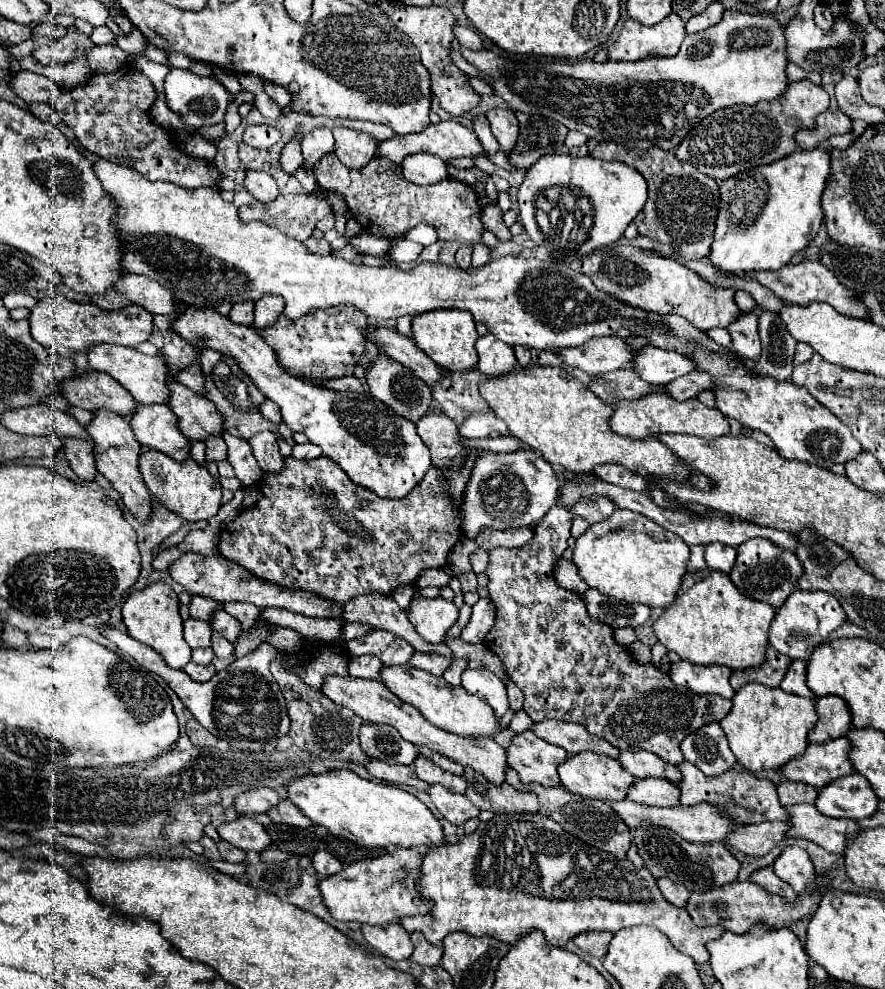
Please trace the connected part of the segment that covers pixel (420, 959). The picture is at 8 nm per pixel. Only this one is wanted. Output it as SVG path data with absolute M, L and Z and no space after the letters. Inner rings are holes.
M412 933L410 939L414 943L414 953L410 955L412 963L418 963L418 965L438 965L440 963L440 957L442 957L440 945L428 943L422 933Z

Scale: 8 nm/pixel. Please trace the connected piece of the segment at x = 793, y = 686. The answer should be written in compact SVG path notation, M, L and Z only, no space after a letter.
M792 661L790 673L786 673L780 689L786 693L792 693L792 695L814 699L814 693L806 685L806 663L804 661Z

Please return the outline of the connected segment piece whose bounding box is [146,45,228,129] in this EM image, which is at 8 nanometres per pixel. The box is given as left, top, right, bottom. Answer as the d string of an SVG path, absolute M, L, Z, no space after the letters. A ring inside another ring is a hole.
M148 45L146 57L168 67L168 75L164 81L166 103L168 103L170 111L178 113L178 117L182 119L184 125L188 125L192 129L200 129L200 127L208 127L208 125L216 125L216 123L224 121L224 113L228 107L228 95L226 95L226 89L222 83L212 81L210 77L200 77L200 75L192 73L190 69L178 69L174 65L170 65L166 53L158 51L158 47L154 47L154 45Z

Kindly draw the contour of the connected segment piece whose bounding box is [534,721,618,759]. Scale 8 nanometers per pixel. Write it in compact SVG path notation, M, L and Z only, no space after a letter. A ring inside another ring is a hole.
M542 721L542 723L534 723L534 733L552 745L564 747L568 755L592 751L592 753L602 753L612 759L618 759L618 749L614 745L610 745L604 739L592 737L582 725L576 723Z

